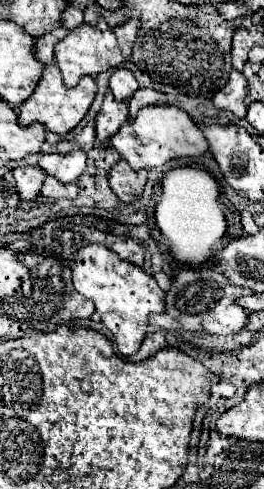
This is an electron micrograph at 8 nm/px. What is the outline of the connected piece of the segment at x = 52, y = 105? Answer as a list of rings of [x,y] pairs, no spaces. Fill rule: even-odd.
[[[49,63],[49,65],[43,65],[43,75],[41,75],[41,81],[37,83],[31,99],[27,99],[27,103],[21,103],[19,107],[19,125],[21,127],[27,127],[35,121],[47,125],[49,131],[53,133],[59,133],[59,135],[65,135],[67,131],[71,131],[73,127],[79,125],[79,121],[85,117],[85,113],[89,111],[91,103],[93,103],[93,97],[97,93],[97,85],[93,81],[93,77],[85,75],[77,87],[65,87],[63,85],[63,79],[61,79],[61,73],[59,73],[59,67],[55,63]]]

